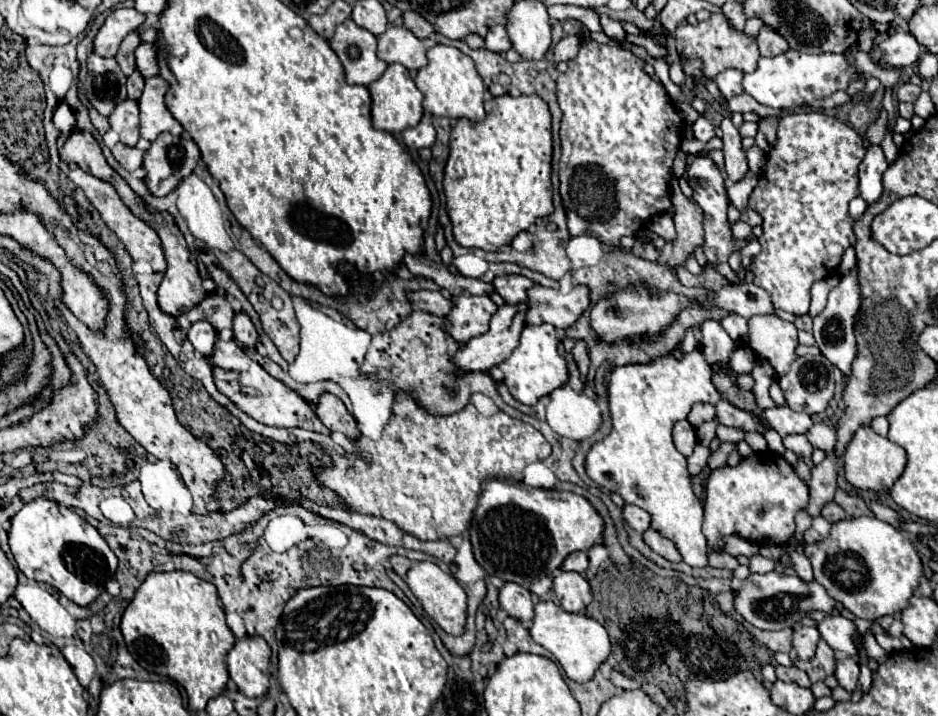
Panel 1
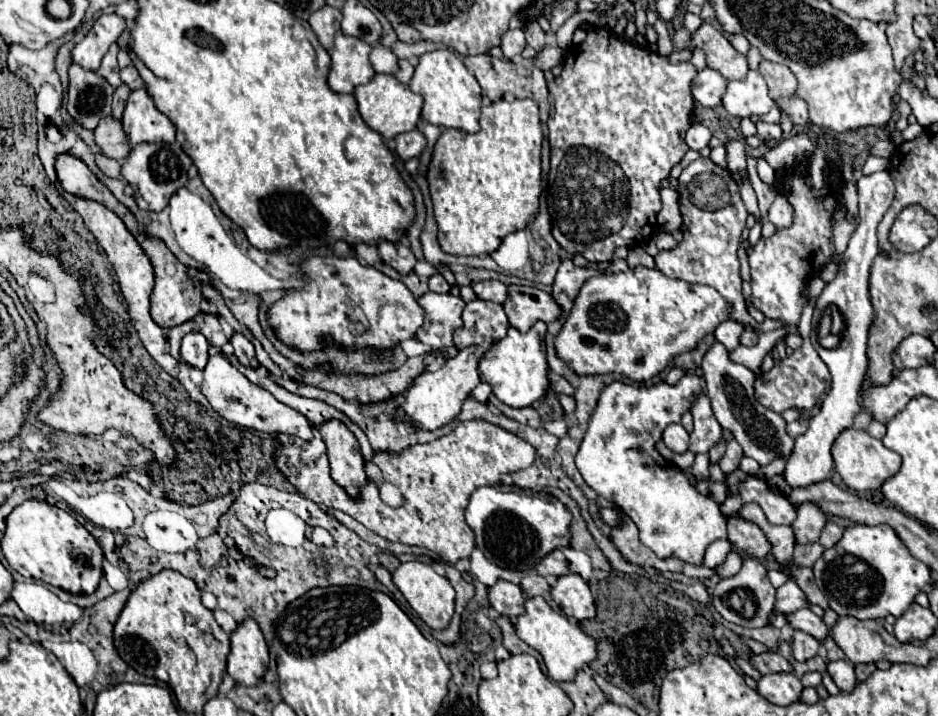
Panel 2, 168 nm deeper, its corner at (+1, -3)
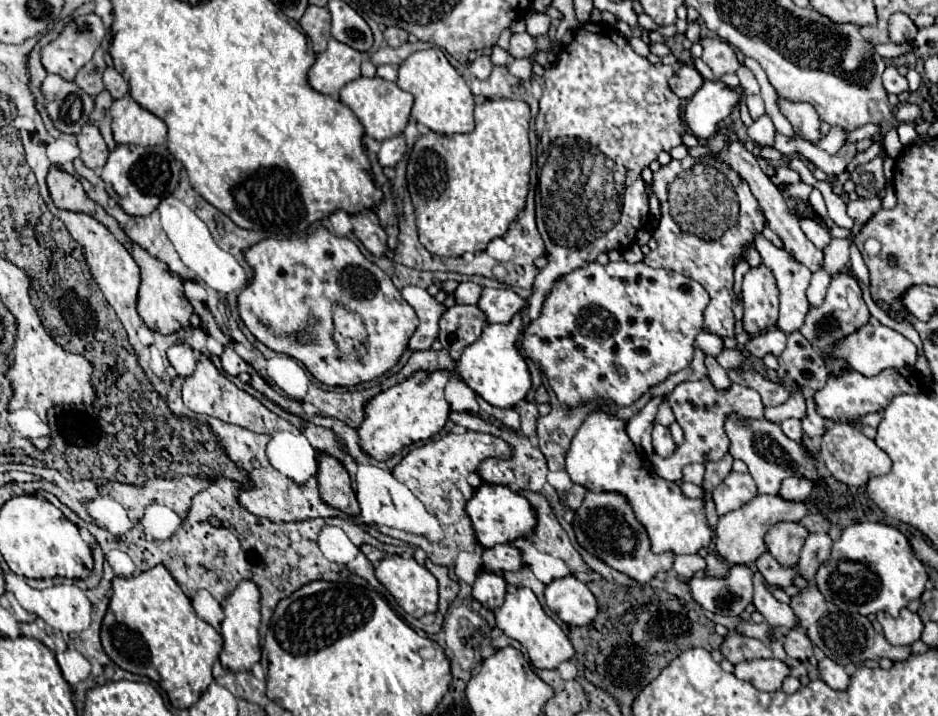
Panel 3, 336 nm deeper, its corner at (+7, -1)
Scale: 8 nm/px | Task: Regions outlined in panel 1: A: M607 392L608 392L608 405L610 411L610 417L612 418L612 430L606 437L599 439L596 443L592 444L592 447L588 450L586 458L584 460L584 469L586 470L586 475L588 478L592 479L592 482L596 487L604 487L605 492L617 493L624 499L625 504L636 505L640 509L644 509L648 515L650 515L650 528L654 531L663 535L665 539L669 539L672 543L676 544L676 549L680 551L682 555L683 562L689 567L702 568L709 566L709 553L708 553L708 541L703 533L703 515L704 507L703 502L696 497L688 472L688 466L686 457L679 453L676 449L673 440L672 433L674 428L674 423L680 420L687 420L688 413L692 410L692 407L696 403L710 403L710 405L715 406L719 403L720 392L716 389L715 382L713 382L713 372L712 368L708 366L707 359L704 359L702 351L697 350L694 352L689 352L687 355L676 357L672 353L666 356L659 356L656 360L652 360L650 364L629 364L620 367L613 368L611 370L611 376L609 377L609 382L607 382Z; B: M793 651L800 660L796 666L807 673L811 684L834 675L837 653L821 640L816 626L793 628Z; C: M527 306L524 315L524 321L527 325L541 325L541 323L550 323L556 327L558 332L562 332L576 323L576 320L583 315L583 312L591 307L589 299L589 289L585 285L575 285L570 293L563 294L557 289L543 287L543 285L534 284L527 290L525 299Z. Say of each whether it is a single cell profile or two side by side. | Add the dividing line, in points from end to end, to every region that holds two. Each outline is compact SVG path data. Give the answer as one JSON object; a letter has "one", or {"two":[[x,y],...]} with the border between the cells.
{"A":"one","B":{"two":[[820,639],[817,642],[813,655],[808,659],[800,661]]},"C":"one"}

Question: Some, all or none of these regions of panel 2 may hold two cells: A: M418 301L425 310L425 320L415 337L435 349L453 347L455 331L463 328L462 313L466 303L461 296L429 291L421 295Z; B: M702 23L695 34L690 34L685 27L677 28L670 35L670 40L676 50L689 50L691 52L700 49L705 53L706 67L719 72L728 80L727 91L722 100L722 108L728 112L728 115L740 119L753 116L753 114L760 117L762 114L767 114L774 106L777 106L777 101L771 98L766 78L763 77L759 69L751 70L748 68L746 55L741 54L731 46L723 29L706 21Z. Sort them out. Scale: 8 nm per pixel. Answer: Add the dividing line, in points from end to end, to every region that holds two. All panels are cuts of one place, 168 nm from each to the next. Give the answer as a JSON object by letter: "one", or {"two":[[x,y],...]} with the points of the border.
{"A":"one","B":{"two":[[749,68],[743,79],[728,81]]}}

